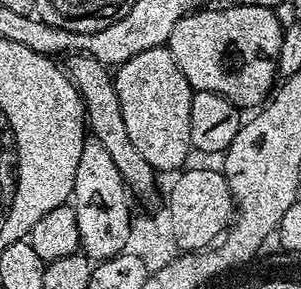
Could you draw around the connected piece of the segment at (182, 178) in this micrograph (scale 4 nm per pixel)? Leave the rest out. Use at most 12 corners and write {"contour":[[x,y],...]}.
{"contour":[[217,168],[179,172],[168,208],[179,250],[211,248],[236,206]]}

